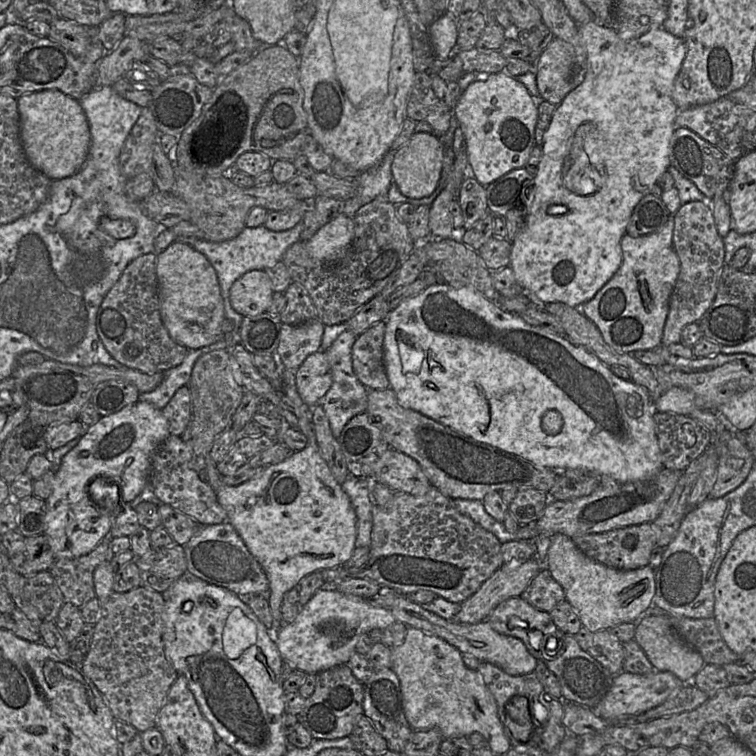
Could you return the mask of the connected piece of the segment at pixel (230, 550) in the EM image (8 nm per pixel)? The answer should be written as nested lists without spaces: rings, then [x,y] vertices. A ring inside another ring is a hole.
[[[228,521],[200,525],[190,541],[183,546],[187,570],[195,577],[225,588],[239,597],[261,595],[269,601],[269,581],[259,562]]]

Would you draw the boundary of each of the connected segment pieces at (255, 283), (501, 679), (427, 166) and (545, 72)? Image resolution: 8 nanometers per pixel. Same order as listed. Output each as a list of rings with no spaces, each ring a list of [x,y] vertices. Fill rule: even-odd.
[[[252,270],[232,284],[229,300],[235,312],[243,317],[252,317],[267,312],[273,293],[265,271]]]
[[[480,662],[477,671],[495,698],[498,716],[511,747],[519,745],[537,746],[539,735],[542,732],[541,725],[547,721],[548,709],[541,705],[541,703],[544,705],[547,695],[536,673],[533,671],[523,675],[511,676],[500,667],[488,662]],[[516,695],[527,698],[530,714],[534,716],[534,732],[527,742],[519,742],[514,739],[505,723],[505,704]]]
[[[413,133],[395,153],[391,164],[392,181],[408,198],[420,199],[430,196],[441,178],[445,147],[434,134]]]
[[[554,38],[534,64],[540,97],[559,105],[566,95],[579,86],[586,73],[575,63],[574,47],[561,39]]]

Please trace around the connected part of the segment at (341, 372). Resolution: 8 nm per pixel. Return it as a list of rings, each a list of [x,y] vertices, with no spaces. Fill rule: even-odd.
[[[350,330],[343,331],[325,351],[328,359],[332,385],[318,402],[322,406],[333,436],[339,438],[344,426],[357,414],[364,413],[368,406],[368,389],[358,380],[352,366],[352,347],[357,336]]]

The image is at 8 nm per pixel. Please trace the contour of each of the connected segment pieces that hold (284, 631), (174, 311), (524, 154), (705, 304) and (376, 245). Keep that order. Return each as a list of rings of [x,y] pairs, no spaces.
[[[319,589],[290,623],[283,623],[274,632],[274,641],[283,662],[294,670],[318,674],[347,664],[362,634],[375,628],[384,630],[396,622],[389,608],[374,607],[365,598],[337,590]]]
[[[174,242],[157,255],[159,310],[171,339],[187,350],[196,350],[223,339],[224,303],[216,272],[207,258],[192,246]]]
[[[496,73],[483,75],[483,79],[471,83],[462,91],[453,116],[463,131],[468,163],[476,180],[484,187],[504,176],[508,172],[525,167],[535,144],[535,127],[538,109],[532,101],[532,95],[525,85],[515,77]]]
[[[702,201],[682,204],[674,214],[673,246],[680,260],[680,273],[670,299],[662,344],[679,343],[684,327],[698,322],[713,303],[724,266],[725,246],[719,235],[713,210]]]
[[[373,200],[365,204],[355,213],[353,222],[354,236],[341,260],[319,261],[312,258],[306,250],[306,241],[302,240],[292,244],[282,257],[292,282],[300,284],[306,290],[316,308],[316,319],[325,326],[347,322],[364,304],[380,294],[415,249],[415,241],[410,236],[408,224],[399,219],[396,205],[389,201]]]

